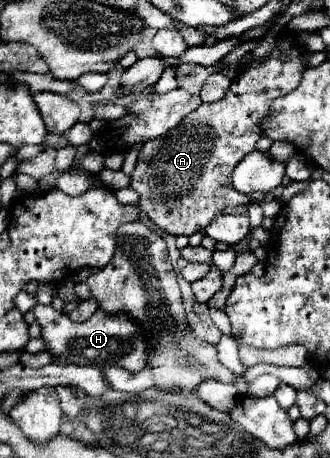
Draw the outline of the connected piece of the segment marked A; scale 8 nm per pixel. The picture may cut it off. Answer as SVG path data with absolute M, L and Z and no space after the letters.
M280 32L270 56L256 68L246 66L222 100L202 104L168 134L148 140L142 146L136 170L130 176L130 188L138 192L138 208L156 228L172 236L192 236L196 232L204 232L206 224L214 222L220 214L246 214L250 198L234 192L230 172L256 148L256 142L262 138L258 136L258 120L266 116L270 100L286 96L286 92L292 92L300 84L306 66L302 52L298 52L304 48L298 42L300 40L296 36Z

